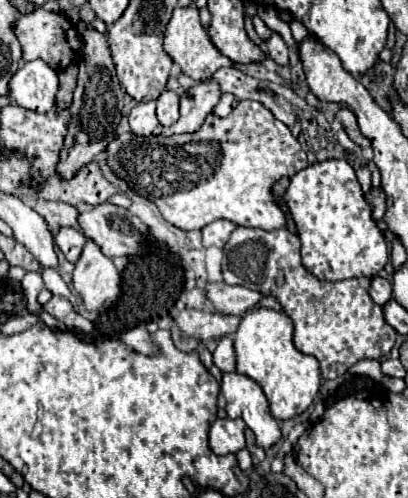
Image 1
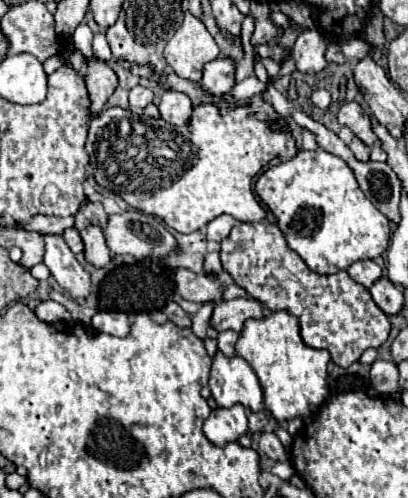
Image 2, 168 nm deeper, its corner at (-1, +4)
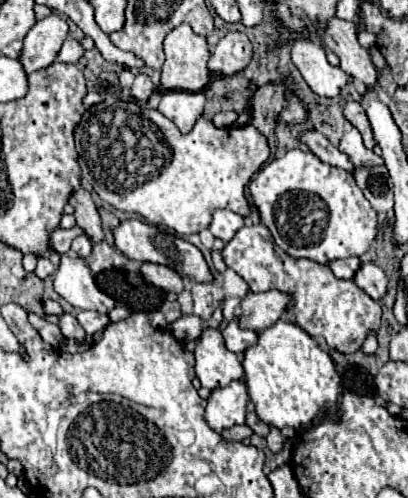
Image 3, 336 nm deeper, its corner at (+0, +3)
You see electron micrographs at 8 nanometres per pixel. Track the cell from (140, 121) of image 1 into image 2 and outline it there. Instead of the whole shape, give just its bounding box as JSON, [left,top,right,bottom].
[129,86,153,110]

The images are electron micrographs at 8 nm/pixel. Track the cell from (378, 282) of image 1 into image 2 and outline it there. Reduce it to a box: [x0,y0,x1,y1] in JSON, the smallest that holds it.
[347,260,383,286]

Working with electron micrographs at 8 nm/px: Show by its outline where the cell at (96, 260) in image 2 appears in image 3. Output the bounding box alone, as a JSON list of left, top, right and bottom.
[70,189,104,243]

